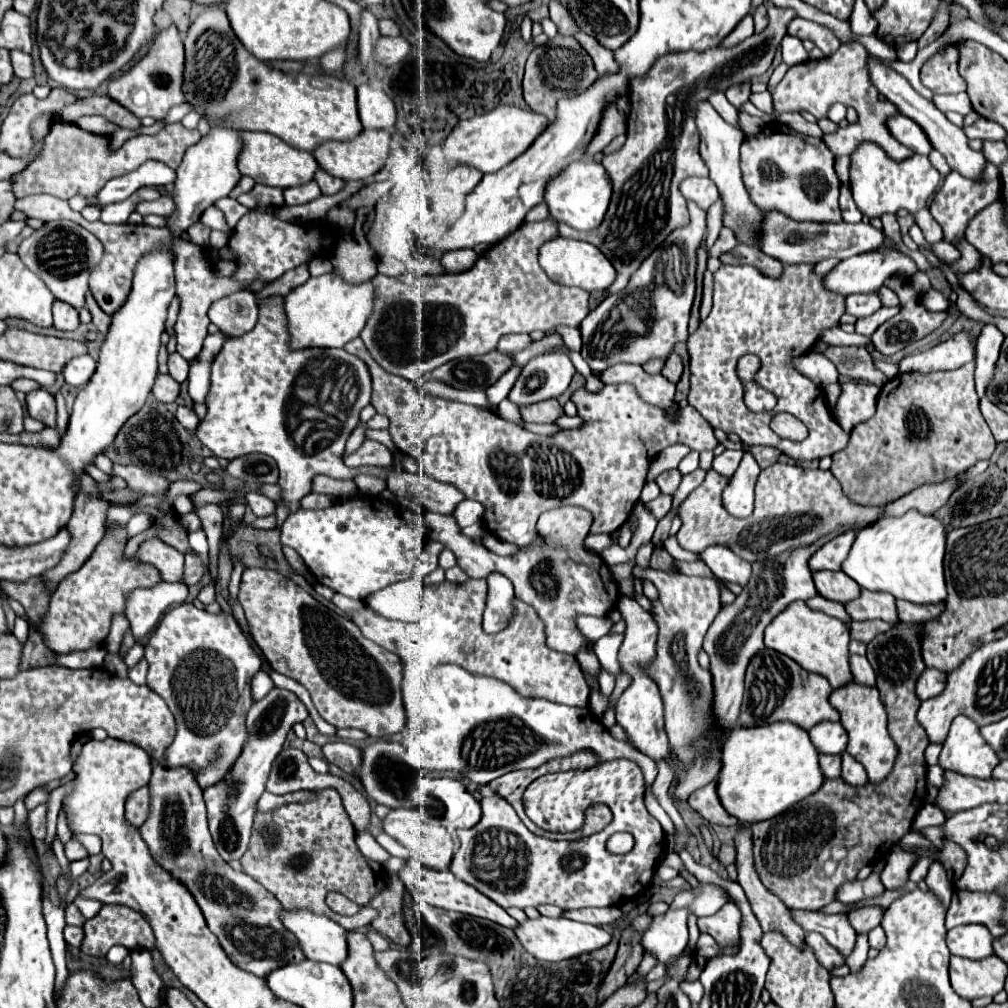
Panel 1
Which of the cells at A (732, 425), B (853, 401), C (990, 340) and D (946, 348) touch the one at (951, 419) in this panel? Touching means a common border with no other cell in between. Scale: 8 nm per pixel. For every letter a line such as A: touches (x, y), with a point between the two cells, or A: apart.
A: touches (844, 448)
B: touches (870, 416)
C: touches (974, 381)
D: touches (936, 370)

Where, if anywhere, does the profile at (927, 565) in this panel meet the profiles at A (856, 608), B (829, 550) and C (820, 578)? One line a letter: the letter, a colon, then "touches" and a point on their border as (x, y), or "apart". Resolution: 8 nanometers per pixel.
A: touches (880, 591)
B: touches (849, 549)
C: touches (851, 578)

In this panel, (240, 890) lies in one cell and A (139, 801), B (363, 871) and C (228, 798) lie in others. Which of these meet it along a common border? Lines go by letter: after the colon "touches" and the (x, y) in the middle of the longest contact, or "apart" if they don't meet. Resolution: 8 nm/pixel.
A: touches (148, 806)
B: touches (263, 886)
C: touches (208, 829)

